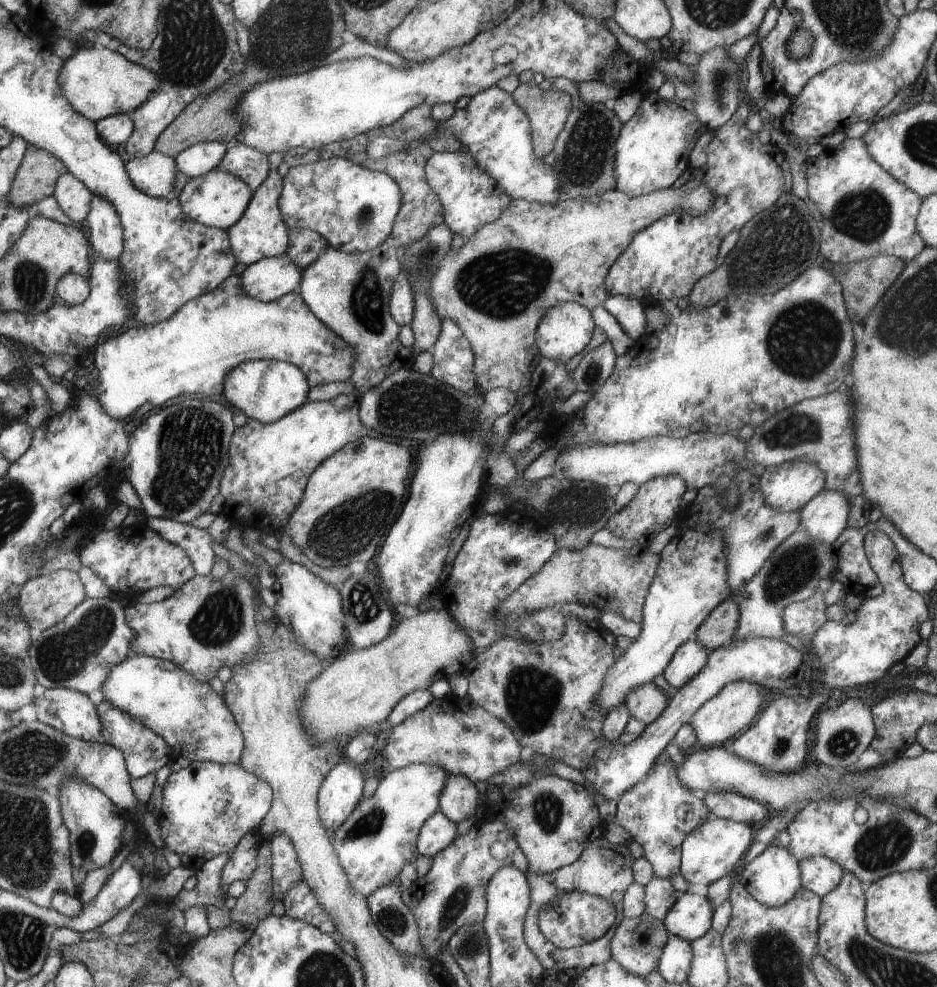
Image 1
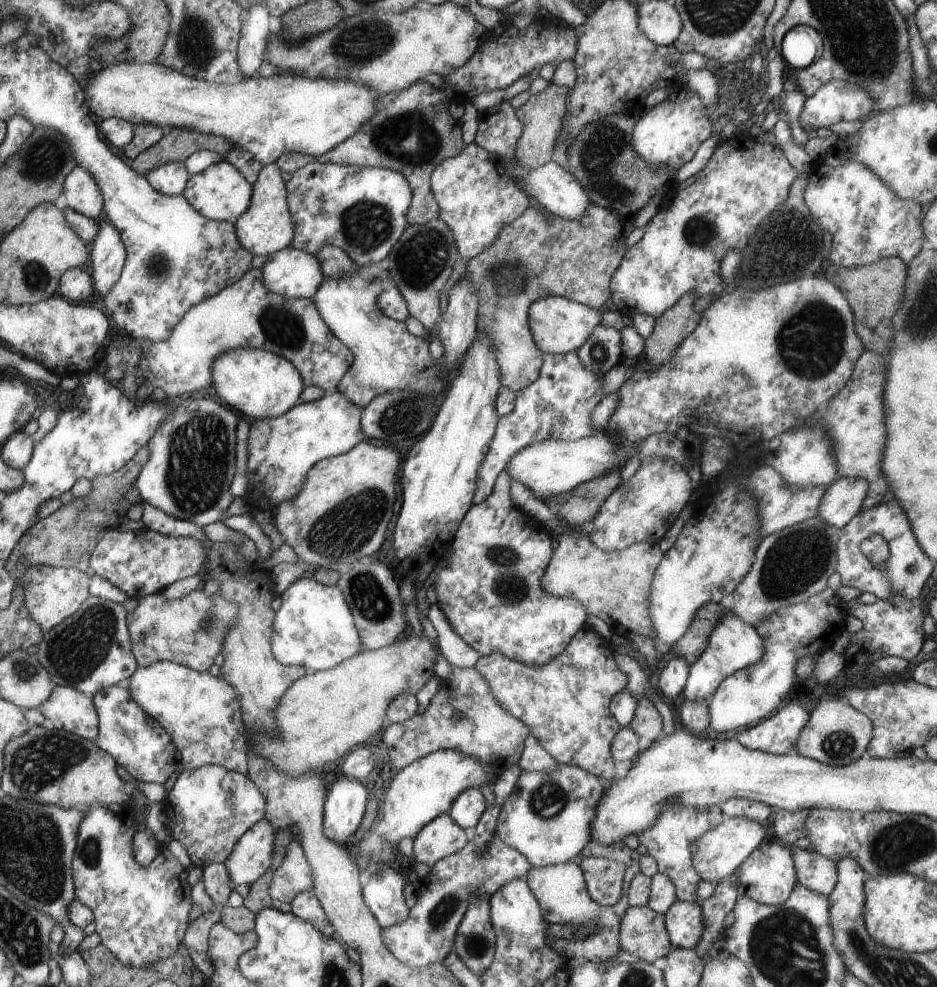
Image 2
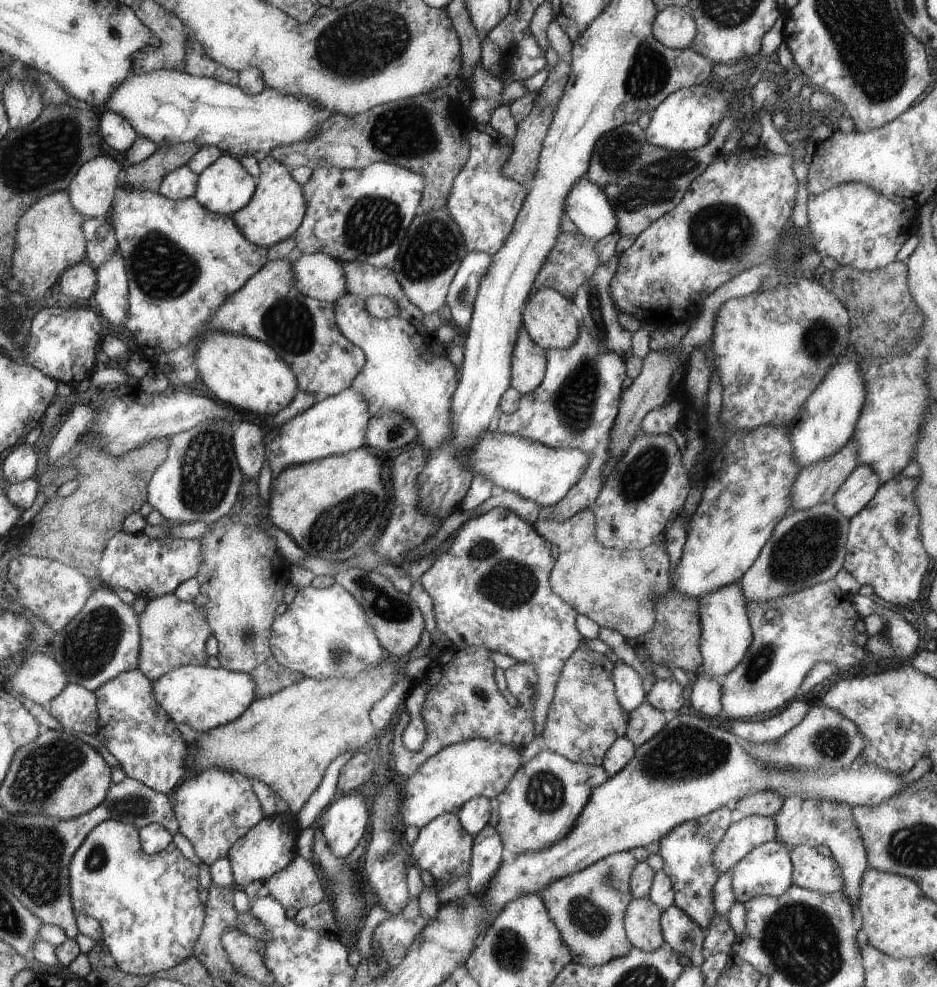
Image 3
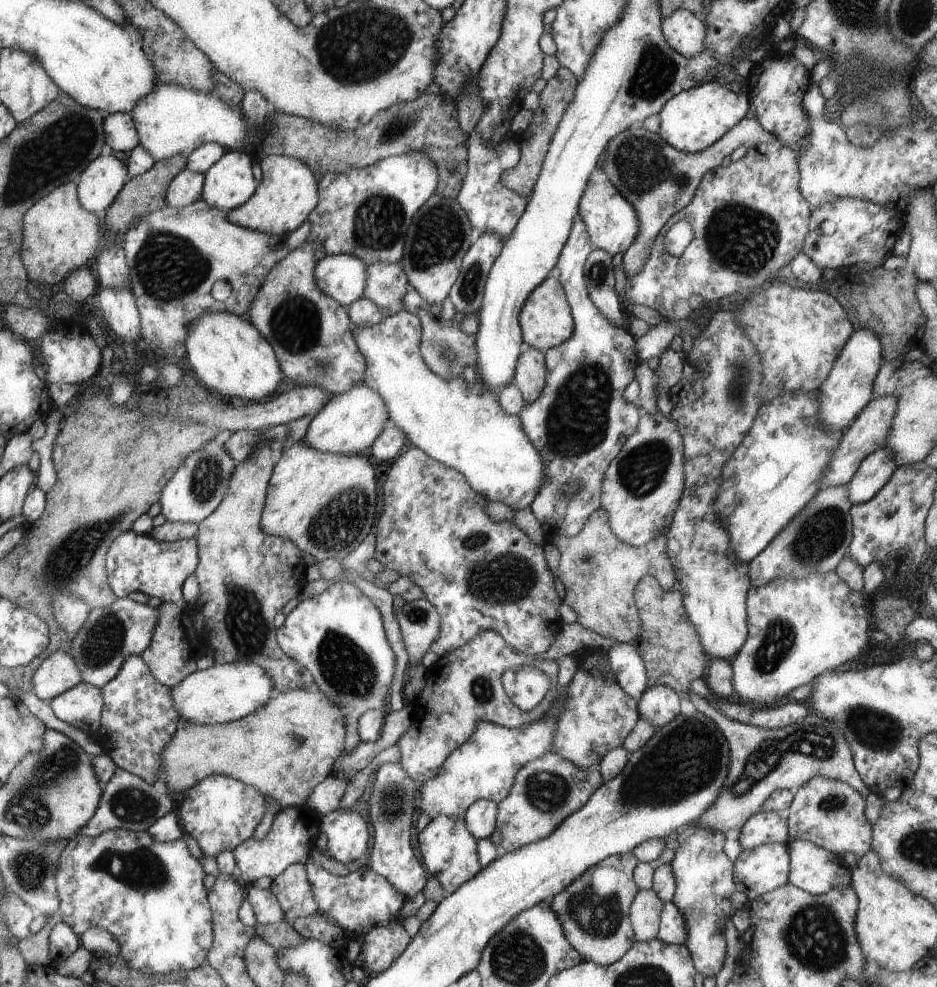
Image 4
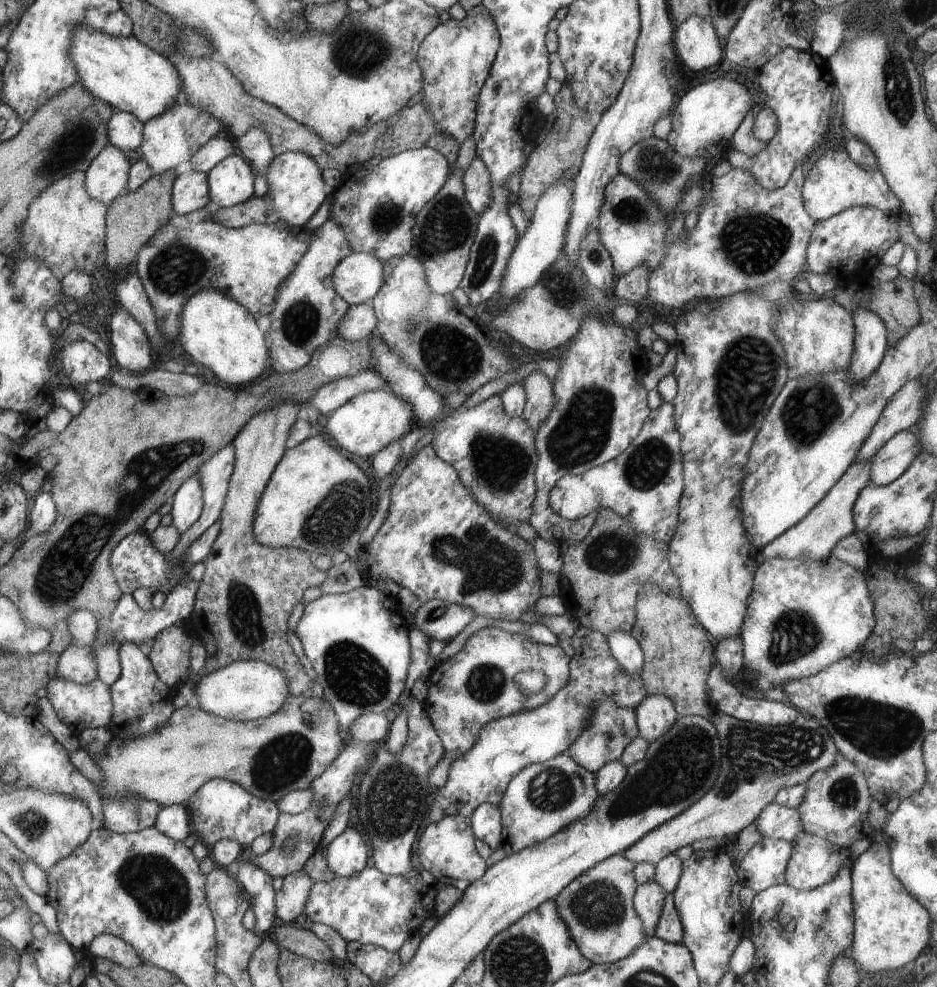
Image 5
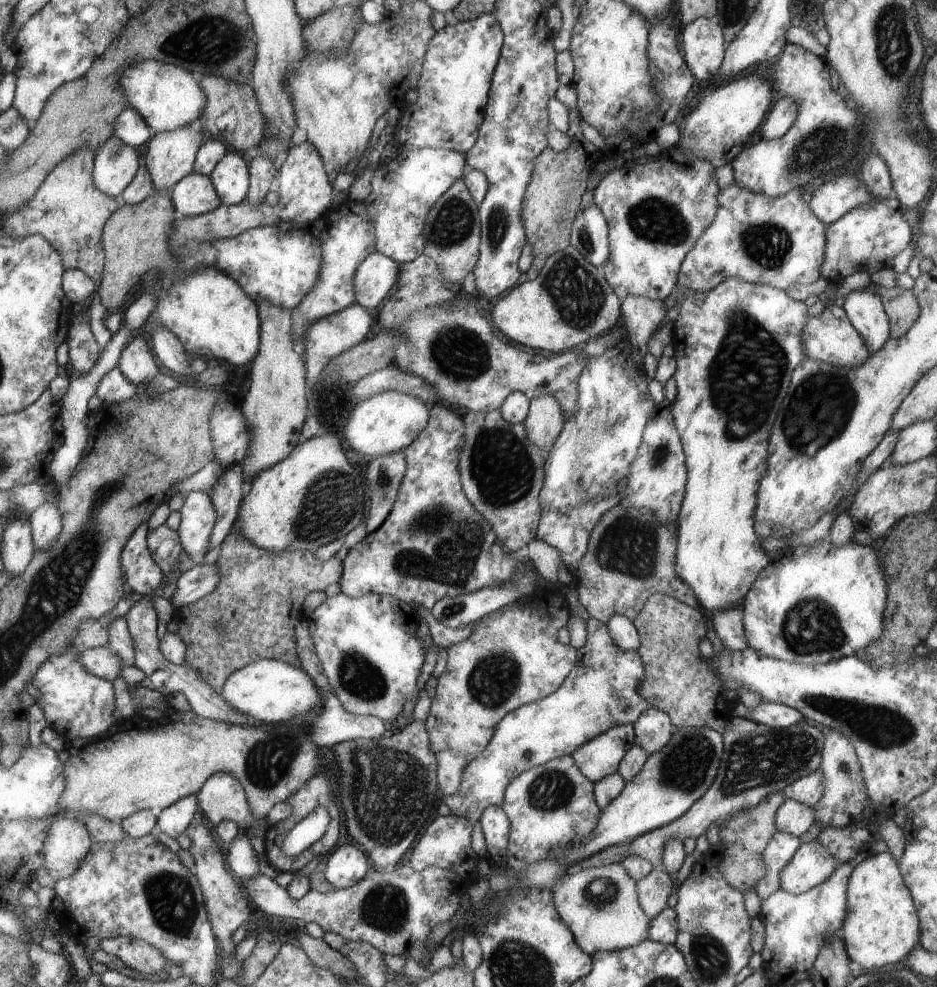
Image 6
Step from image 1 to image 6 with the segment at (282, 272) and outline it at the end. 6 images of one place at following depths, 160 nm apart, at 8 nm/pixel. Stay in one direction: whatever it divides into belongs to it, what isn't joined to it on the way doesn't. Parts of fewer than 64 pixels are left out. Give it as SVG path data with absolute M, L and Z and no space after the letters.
M377 250L358 265L354 286L358 304L364 308L380 308L394 292L399 264Z

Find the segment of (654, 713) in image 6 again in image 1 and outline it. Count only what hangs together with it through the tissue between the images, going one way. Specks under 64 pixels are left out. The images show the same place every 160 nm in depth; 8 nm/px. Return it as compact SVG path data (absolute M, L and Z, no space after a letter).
M692 635L678 647L672 660L664 669L663 675L666 682L674 688L682 688L702 670L708 657L708 650Z

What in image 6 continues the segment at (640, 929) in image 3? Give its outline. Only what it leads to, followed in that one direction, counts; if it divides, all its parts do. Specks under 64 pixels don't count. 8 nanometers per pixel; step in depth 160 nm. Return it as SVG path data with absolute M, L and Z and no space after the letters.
M662 868L636 881L637 893L642 910L651 920L668 907L668 897L673 890L670 875Z

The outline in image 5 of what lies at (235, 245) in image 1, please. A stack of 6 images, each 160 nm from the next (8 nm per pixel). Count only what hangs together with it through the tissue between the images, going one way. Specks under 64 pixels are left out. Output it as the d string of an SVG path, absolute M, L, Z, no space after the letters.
M289 151L276 155L268 167L267 182L269 189L263 197L255 194L242 204L231 207L213 208L214 220L222 226L237 229L252 223L271 225L286 222L288 226L306 227L308 221L326 200L322 170L317 161L302 151Z

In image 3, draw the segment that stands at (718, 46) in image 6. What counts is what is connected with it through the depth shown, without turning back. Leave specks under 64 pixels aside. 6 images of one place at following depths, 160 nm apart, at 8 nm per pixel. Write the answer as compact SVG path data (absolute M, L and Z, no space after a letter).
M666 7L653 20L656 40L671 49L690 48L696 33L697 24L688 9L682 7Z

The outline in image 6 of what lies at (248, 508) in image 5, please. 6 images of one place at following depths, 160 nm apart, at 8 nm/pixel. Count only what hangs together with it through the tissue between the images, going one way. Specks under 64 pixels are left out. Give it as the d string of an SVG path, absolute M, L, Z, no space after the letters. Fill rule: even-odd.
M258 301L261 321L261 346L250 366L250 389L242 398L241 409L253 431L249 457L242 463L246 481L264 472L286 457L301 441L300 430L305 424L309 400L306 400L306 370L302 356L294 350L293 309ZM235 529L221 543L221 553L215 562L221 579L216 589L202 597L202 602L186 605L176 610L176 634L189 646L185 664L192 667L202 681L208 683L214 692L221 694L223 684L234 671L258 659L276 659L300 667L296 654L294 628L302 618L302 604L308 592L322 590L329 584L341 580L344 564L338 558L318 560L311 551L267 551L245 539Z

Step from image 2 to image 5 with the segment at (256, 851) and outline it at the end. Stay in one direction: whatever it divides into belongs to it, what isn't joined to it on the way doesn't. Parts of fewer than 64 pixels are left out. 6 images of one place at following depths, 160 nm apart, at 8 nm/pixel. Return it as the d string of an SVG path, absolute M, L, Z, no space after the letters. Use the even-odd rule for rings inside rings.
M346 743L341 750L341 754L337 760L325 770L313 784L310 786L312 790L311 805L298 814L291 815L290 813L281 813L278 816L277 826L273 830L273 845L268 852L261 855L250 856L250 858L262 869L264 872L270 874L271 877L276 878L281 876L284 878L286 875L302 871L304 864L312 854L320 848L322 835L324 830L328 828L332 816L338 804L350 795L352 790L352 781L354 777L364 766L367 766L368 761L375 755L375 748L377 743ZM289 838L295 840L293 851L289 855L284 855L282 847Z

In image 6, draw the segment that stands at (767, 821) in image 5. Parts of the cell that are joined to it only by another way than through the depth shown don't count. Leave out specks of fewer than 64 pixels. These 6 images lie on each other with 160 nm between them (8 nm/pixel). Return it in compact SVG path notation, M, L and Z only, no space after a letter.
M786 799L775 816L778 831L797 837L802 836L815 821L815 808L794 799Z

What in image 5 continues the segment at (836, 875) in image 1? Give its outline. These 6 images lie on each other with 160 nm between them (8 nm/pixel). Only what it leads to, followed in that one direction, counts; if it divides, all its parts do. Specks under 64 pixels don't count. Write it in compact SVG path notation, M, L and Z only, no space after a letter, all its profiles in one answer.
M806 831L798 833L794 844L792 856L788 861L785 872L785 883L797 891L807 891L821 887L823 884L830 882L842 866L852 866L854 861L849 848L840 848Z

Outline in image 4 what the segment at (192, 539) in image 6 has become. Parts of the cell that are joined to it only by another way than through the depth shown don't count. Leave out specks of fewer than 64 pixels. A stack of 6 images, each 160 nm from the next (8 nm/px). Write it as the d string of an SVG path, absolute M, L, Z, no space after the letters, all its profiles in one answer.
M215 439L200 450L194 451L176 470L161 492L161 513L172 522L204 521L224 500L225 490L228 488L237 463Z

